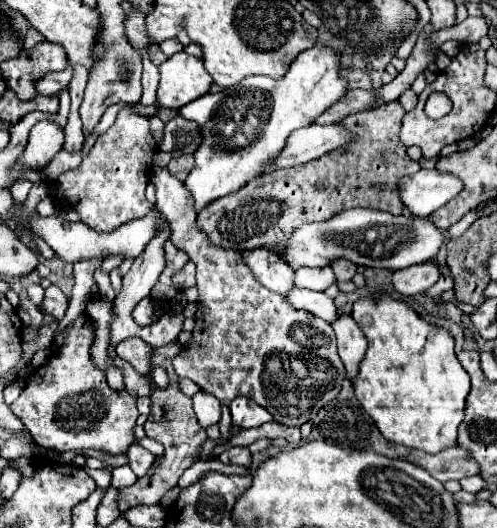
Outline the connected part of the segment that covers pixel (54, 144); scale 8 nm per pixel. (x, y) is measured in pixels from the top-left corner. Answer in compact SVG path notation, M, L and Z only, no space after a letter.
M50 121L36 123L30 131L26 151L20 157L16 169L20 167L36 169L36 167L48 165L62 145L64 145L64 131L56 123L50 123Z

